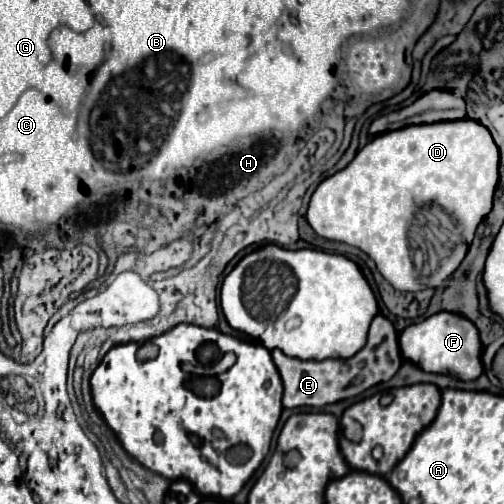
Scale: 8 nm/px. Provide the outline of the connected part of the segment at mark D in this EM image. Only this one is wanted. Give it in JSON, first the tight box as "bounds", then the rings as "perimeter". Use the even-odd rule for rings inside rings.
{"bounds":[306,120,498,292],"perimeter":[[[456,120],[406,126],[376,136],[354,156],[354,160],[344,170],[320,182],[310,198],[306,220],[318,236],[346,242],[366,252],[376,262],[378,272],[396,290],[416,292],[422,288],[440,286],[440,282],[446,280],[458,268],[474,238],[478,224],[492,210],[492,196],[496,184],[498,148],[490,132],[482,124],[474,120]]]}

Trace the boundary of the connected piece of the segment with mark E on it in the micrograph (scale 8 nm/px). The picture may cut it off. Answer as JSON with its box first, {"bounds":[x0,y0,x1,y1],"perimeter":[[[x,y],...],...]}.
{"bounds":[270,314,402,408],"perimeter":[[[380,314],[370,324],[366,346],[348,360],[322,360],[322,362],[298,360],[298,358],[290,358],[290,356],[282,354],[280,350],[272,350],[270,354],[272,354],[272,360],[274,360],[280,376],[282,376],[282,382],[284,382],[282,404],[286,408],[300,408],[300,406],[322,408],[322,406],[334,404],[338,400],[358,396],[364,390],[368,390],[380,382],[392,380],[392,376],[402,366],[398,334],[396,334],[392,322]]]}

